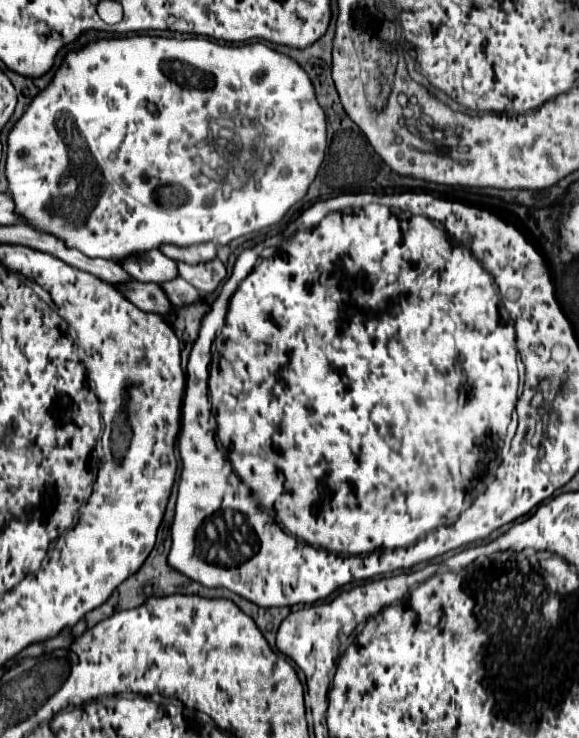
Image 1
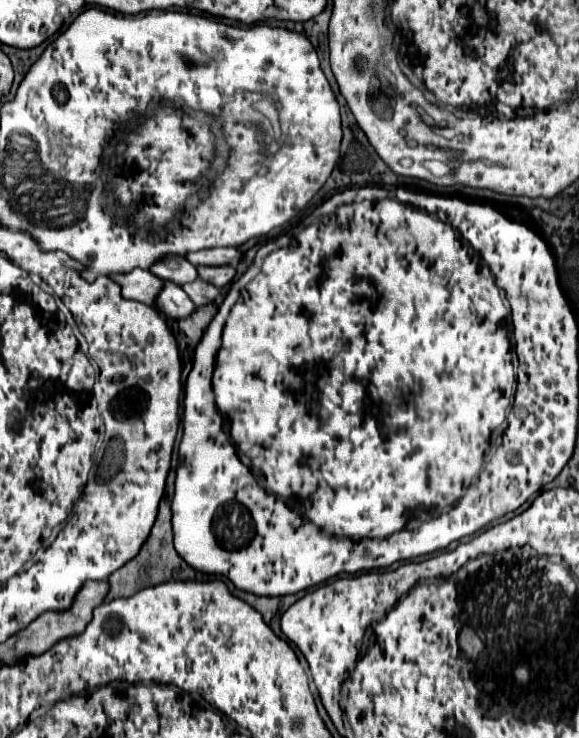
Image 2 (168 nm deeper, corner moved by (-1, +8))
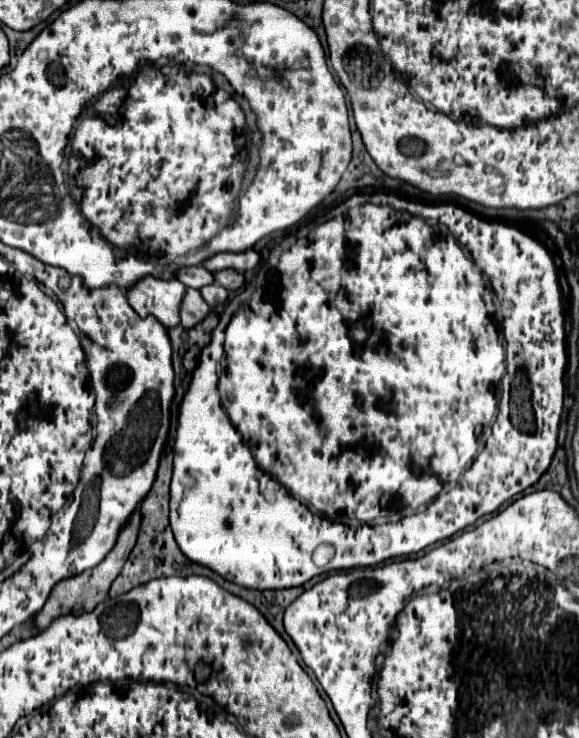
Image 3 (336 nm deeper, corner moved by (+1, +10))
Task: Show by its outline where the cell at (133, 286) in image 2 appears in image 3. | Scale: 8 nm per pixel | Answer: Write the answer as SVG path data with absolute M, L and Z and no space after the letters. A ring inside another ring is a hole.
M145 277L137 289L129 289L127 301L137 311L139 317L153 315L163 327L171 329L179 325L179 307L187 287L179 279L163 281L155 277Z

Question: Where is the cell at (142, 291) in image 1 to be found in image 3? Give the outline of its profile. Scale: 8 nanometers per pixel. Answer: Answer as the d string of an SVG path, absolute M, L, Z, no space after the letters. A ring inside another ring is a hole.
M187 289L185 301L181 303L181 325L183 329L191 329L201 323L211 313L209 305L203 301L197 289Z

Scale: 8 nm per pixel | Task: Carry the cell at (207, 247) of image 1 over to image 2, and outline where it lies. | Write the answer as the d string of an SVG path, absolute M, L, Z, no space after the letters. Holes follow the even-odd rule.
M217 247L217 249L203 249L195 253L187 253L185 259L193 265L227 265L233 259L239 259L241 253L235 247Z

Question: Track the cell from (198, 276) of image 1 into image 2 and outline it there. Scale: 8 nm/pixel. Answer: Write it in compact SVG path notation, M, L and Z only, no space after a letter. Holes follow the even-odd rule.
M199 265L197 273L199 273L199 277L203 281L207 281L207 283L219 287L219 289L229 285L233 281L233 277L235 277L235 269L231 265L217 265L217 267L203 267L203 265Z

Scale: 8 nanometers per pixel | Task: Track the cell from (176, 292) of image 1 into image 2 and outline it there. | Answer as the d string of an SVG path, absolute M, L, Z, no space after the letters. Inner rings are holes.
M195 279L191 283L185 283L185 285L181 285L181 289L191 297L195 307L207 305L207 303L215 301L215 297L219 295L219 289L207 281L203 281L203 279Z

